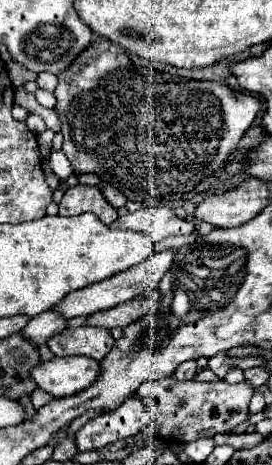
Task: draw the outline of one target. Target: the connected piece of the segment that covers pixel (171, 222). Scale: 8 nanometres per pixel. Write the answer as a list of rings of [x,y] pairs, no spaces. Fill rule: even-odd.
[[[144,207],[134,213],[120,215],[110,227],[142,231],[154,243],[158,243],[172,235],[190,235],[194,231],[194,221],[176,217],[168,207]]]

